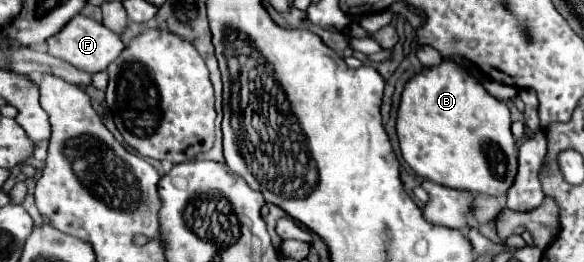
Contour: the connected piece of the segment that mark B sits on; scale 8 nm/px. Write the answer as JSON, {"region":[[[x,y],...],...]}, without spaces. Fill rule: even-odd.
{"region":[[[444,61],[406,83],[396,131],[404,161],[422,179],[492,197],[508,193],[514,183],[518,155],[510,131],[510,111],[458,63]]]}

